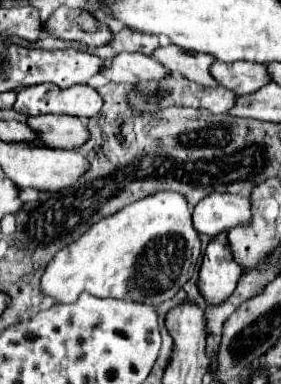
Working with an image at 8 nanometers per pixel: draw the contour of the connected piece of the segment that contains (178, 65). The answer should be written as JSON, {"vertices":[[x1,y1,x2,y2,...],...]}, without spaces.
{"vertices":[[166,45,166,47,158,47,154,55,172,73,180,71,184,77,188,77,190,81,196,81,198,85,208,85,208,87,220,85,210,73,210,67,216,61,216,57,208,53,188,53,178,45]]}

